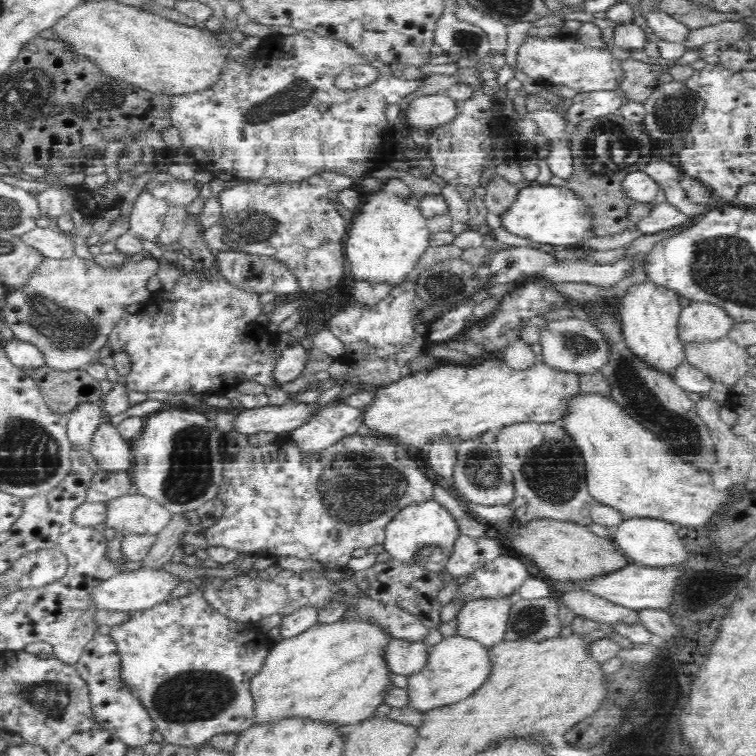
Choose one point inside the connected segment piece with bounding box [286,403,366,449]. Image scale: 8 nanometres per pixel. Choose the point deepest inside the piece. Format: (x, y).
(331, 423)

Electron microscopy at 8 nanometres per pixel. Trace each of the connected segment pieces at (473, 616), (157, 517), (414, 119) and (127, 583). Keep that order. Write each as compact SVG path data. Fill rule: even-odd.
M514 590L464 602L456 619L458 634L476 637L490 648L502 642L513 603L518 597L518 590Z
M126 494L108 501L106 526L127 534L158 534L173 517L159 502L142 496Z
M444 92L422 95L408 104L404 122L430 131L460 116L458 103Z
M143 566L134 571L112 576L110 580L100 584L94 592L94 601L96 601L98 608L136 612L168 600L178 585L180 585L180 578L176 574L163 570L162 567Z

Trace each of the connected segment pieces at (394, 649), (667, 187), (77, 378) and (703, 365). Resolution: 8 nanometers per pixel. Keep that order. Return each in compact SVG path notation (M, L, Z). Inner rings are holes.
M396 638L386 653L390 669L402 676L414 676L428 664L429 646L422 641L406 641Z
M650 158L650 162L646 164L645 172L658 182L658 185L665 192L666 201L676 206L681 212L684 212L690 219L701 216L710 207L696 207L694 203L690 203L685 190L680 183L681 177L684 175L683 170L676 164L670 164L664 158Z
M46 364L25 368L26 376L38 380L47 407L60 415L67 415L80 404L100 404L106 396L100 381L87 373L86 366L74 371L61 371Z
M728 337L688 346L684 352L688 363L699 368L713 383L726 388L734 388L738 380L748 376L752 367L747 347L734 344Z

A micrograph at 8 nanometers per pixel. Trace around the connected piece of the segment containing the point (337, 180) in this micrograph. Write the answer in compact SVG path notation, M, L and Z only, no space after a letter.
M325 173L300 183L281 183L269 180L236 184L218 192L221 205L221 220L208 230L203 230L204 239L210 247L219 250L238 250L252 254L274 257L283 262L296 276L299 291L314 293L339 284L344 276L346 220L338 214L335 204L330 202L328 192L351 188L353 181L343 175Z

